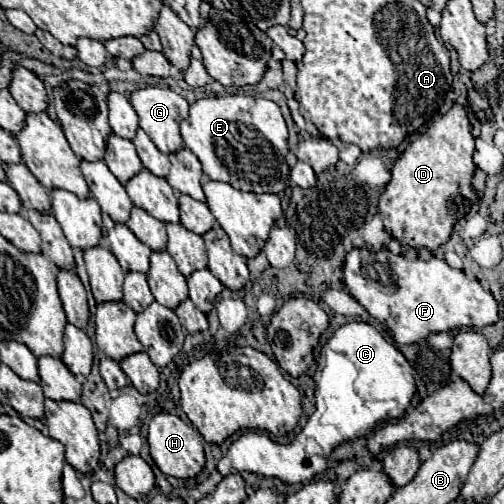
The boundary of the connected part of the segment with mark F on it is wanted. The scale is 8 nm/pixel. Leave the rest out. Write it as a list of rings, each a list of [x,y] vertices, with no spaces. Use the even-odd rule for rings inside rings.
[[[353,249],[347,253],[345,257],[345,263],[343,263],[343,283],[347,287],[347,291],[379,321],[385,325],[387,333],[397,341],[397,343],[417,343],[419,339],[425,339],[429,333],[441,333],[441,331],[451,331],[451,329],[457,329],[457,327],[483,327],[483,325],[491,325],[497,321],[497,301],[495,297],[491,295],[491,291],[483,289],[481,283],[477,279],[469,279],[461,269],[453,269],[449,267],[443,259],[437,259],[437,257],[431,257],[427,261],[423,259],[405,259],[405,255],[395,255],[391,253],[389,249],[379,249],[379,251],[371,251],[371,249]]]

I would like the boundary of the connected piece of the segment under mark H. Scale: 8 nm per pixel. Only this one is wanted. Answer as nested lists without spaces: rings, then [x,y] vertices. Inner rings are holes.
[[[171,413],[155,415],[151,419],[151,423],[149,423],[147,441],[149,441],[149,449],[151,449],[151,457],[153,457],[155,465],[165,475],[195,477],[203,469],[203,465],[205,465],[203,447],[201,447],[201,441],[199,441],[195,429],[189,427],[187,423],[183,423],[177,415],[171,415]]]

